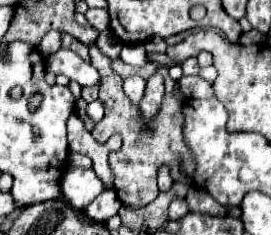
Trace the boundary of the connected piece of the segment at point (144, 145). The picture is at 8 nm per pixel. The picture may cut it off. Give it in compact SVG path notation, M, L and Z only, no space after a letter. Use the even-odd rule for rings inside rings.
M96 45L90 47L90 63L100 73L100 95L98 101L104 103L104 117L94 127L92 137L98 143L106 143L112 135L122 137L122 147L118 151L110 153L110 167L116 177L114 189L118 193L118 199L128 207L144 207L152 199L158 197L158 185L156 175L162 165L169 167L174 181L188 185L194 183L194 169L196 167L194 157L190 157L190 149L186 149L186 141L182 137L182 103L178 103L172 95L164 95L158 115L154 115L148 125L142 121L140 107L134 105L122 91L122 79L116 75L110 67L110 59L98 51Z

